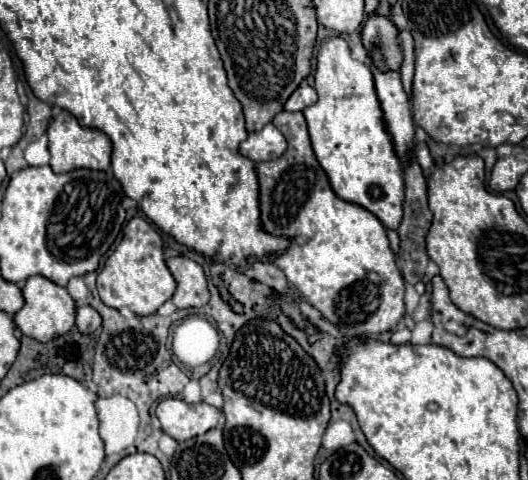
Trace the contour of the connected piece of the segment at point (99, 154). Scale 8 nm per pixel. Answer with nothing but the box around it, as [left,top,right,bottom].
[48,110,112,172]

